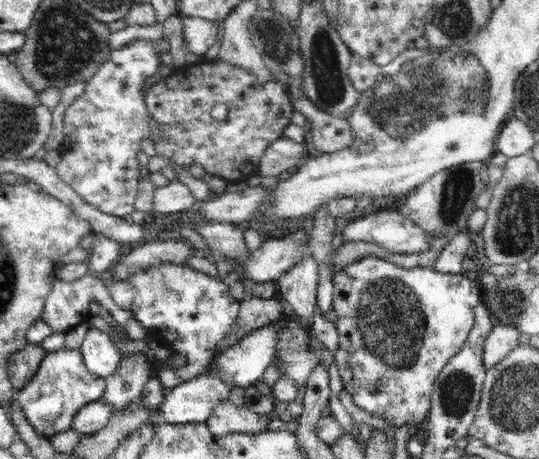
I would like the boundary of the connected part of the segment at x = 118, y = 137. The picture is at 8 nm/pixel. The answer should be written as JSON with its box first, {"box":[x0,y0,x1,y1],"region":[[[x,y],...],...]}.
{"box":[54,40,162,218],"region":[[[133,40],[125,47],[113,50],[109,61],[100,65],[93,77],[86,81],[83,93],[65,112],[65,138],[58,148],[61,161],[54,168],[57,176],[69,185],[69,188],[73,188],[85,202],[89,202],[89,205],[115,217],[123,218],[135,210],[134,203],[140,183],[137,155],[141,151],[141,142],[151,141],[157,144],[162,141],[162,125],[152,117],[143,95],[143,85],[147,77],[159,70],[159,61],[160,57],[155,51],[153,40]]]}

